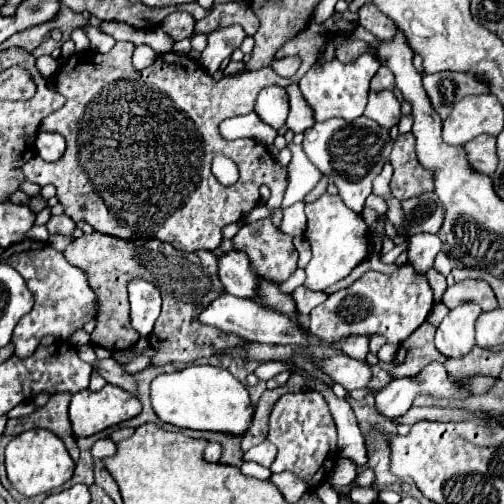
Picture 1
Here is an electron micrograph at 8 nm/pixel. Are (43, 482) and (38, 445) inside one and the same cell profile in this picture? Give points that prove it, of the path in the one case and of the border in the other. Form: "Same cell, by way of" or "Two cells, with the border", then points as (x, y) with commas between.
Same cell, by way of (45, 476)

